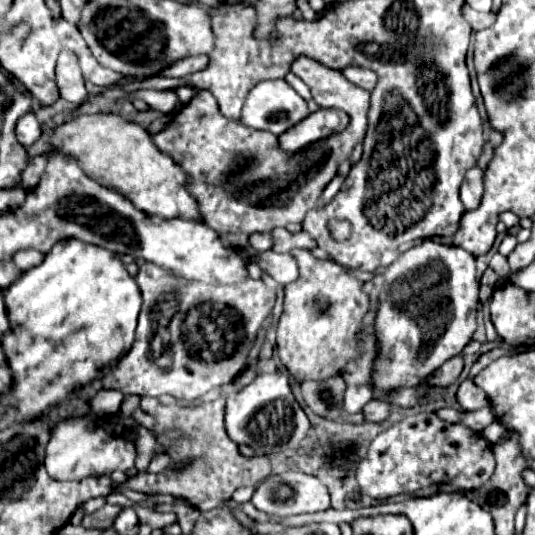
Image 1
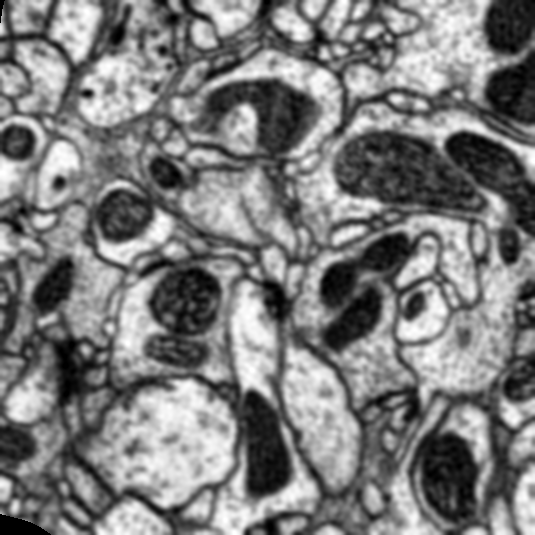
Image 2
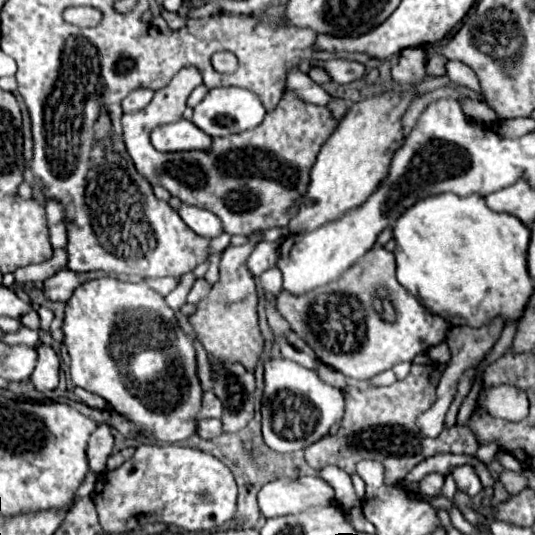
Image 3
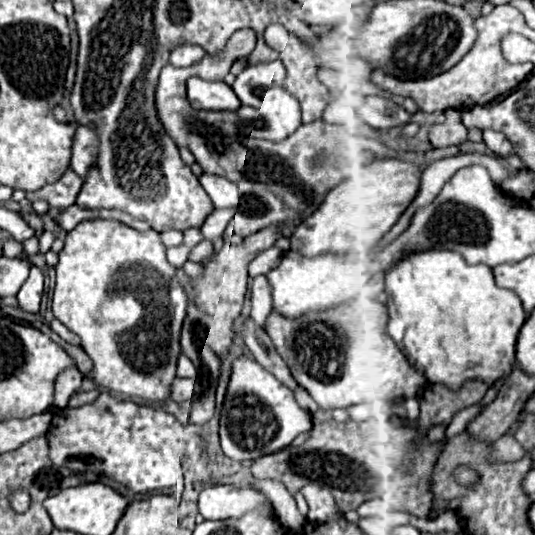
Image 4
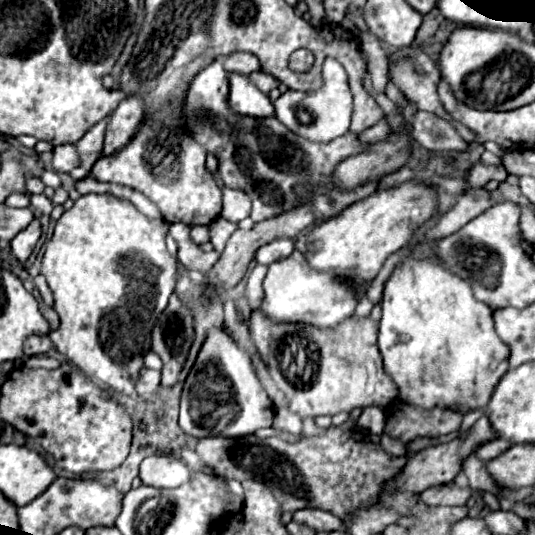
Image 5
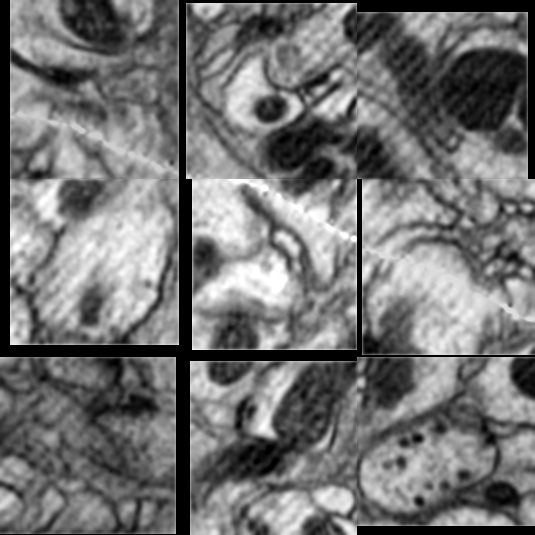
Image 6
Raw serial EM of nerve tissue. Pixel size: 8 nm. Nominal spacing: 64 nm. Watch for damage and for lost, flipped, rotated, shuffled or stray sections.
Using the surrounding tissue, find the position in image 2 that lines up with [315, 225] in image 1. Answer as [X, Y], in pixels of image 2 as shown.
[321, 235]

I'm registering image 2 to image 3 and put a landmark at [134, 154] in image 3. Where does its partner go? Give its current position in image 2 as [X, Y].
[432, 213]

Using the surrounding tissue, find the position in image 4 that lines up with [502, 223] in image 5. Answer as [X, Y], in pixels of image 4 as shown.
[477, 180]

